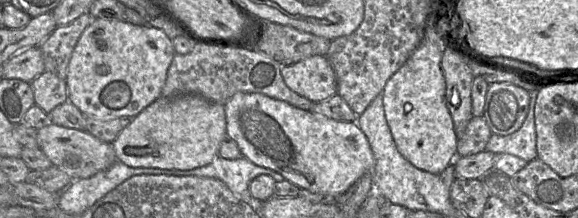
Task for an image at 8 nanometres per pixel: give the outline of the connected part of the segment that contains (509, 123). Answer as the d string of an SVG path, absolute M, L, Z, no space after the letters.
M511 83L489 84L483 117L492 131L500 136L519 130L528 114L530 93Z

